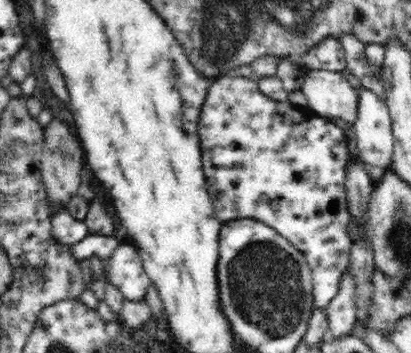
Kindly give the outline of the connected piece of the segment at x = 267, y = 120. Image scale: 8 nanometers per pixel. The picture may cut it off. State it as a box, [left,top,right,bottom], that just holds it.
[198,72,352,309]

